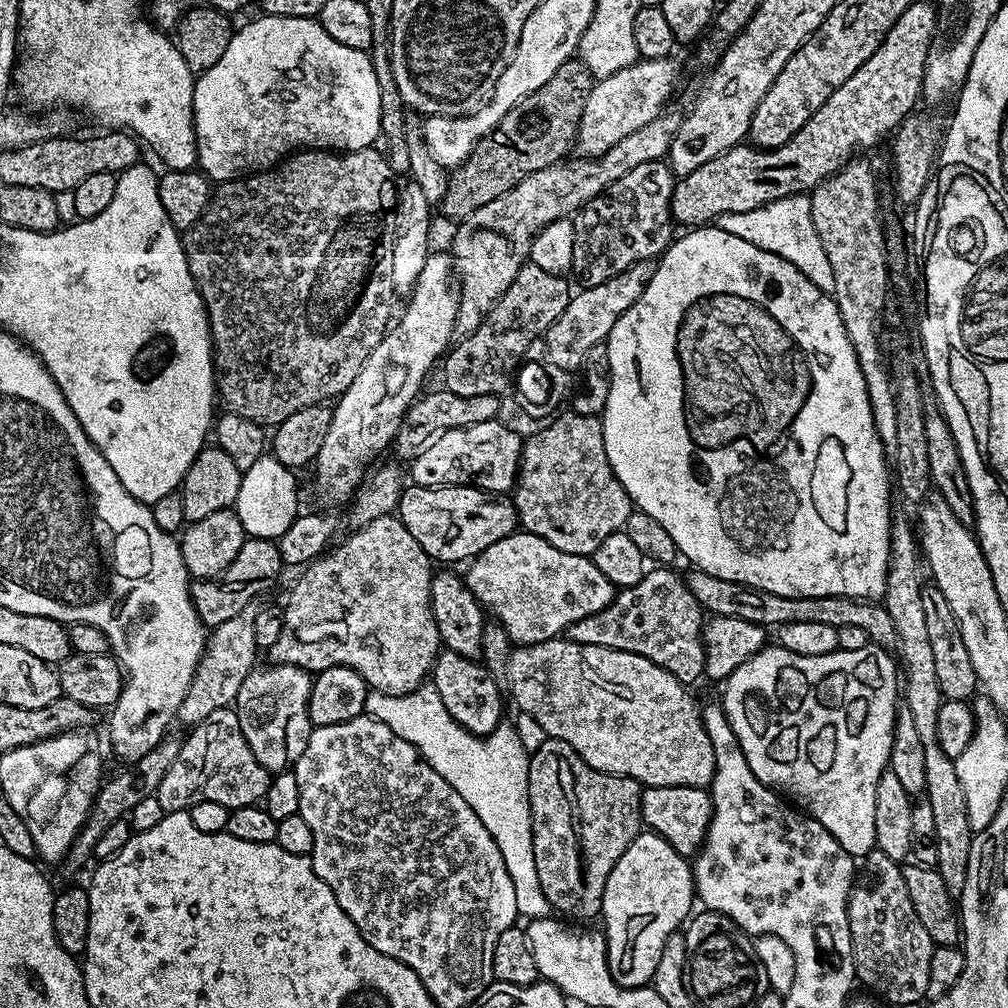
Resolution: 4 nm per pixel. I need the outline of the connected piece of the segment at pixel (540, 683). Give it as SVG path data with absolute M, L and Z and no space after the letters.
M567 638L543 640L511 649L510 698L544 731L545 737L565 740L594 770L629 776L644 788L694 786L708 788L716 773L716 755L702 722L701 705L674 674L650 658L606 646L586 646Z

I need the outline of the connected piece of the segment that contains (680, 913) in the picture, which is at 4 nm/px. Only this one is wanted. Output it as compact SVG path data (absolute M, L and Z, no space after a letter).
M641 831L640 835L634 838L634 842L626 846L626 854L618 858L614 870L610 870L610 878L606 878L604 891L602 931L608 941L610 974L614 982L618 982L618 986L642 988L651 981L658 966L658 958L662 958L662 946L666 946L666 938L670 938L670 934L689 919L693 911L692 900L694 904L692 864L678 855L670 842L666 842L666 838L662 838L657 832Z

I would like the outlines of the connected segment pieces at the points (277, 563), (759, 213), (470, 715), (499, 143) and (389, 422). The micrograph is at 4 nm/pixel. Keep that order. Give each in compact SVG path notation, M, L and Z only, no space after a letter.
M262 538L245 539L242 550L238 550L238 558L234 558L234 562L230 562L230 566L226 566L226 570L218 578L191 581L194 610L199 614L203 624L209 629L214 629L229 618L234 618L238 610L260 598L256 596L270 591L275 586L280 571L285 571L285 568L277 541Z
M805 193L789 195L756 210L722 215L716 221L716 226L726 230L728 234L745 239L759 249L786 258L792 265L797 266L800 272L806 274L820 290L831 294L834 290L834 272L814 227L813 215L810 214L811 200Z
M447 650L441 651L430 673L431 687L442 698L442 706L450 710L450 718L458 722L470 734L488 736L502 722L500 711L504 704L502 693L479 659L463 657Z
M579 58L562 62L562 66L556 71L554 78L550 78L550 82L545 82L543 86L538 86L538 90L534 90L534 94L522 98L522 102L510 109L506 118L502 118L490 134L486 134L477 142L472 153L458 167L451 169L448 189L438 206L439 211L444 211L453 222L465 220L467 216L474 214L474 210L486 206L486 202L494 202L494 198L518 186L522 178L538 170L546 170L551 164L561 163L569 155L567 152L573 151L582 110L586 106L586 98L590 98L593 83L592 71Z
M436 250L428 255L407 301L400 321L398 316L385 332L382 342L374 346L362 370L358 370L358 378L350 382L332 408L326 442L322 442L322 450L318 450L314 461L316 488L328 504L347 505L353 499L369 471L368 463L395 441L408 407L425 387L424 379L432 363L436 359L437 363L449 349L456 327L460 294L454 275L454 261L447 251Z

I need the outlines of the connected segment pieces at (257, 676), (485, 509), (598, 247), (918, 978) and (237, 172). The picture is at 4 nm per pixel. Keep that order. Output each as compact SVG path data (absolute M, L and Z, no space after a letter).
M289 664L260 667L253 667L236 695L238 726L242 726L242 734L246 742L250 742L250 750L254 750L254 758L262 762L269 774L287 772L302 758L302 750L306 750L306 742L310 742L314 726L310 722L308 703L314 676L304 668Z
M471 486L405 487L400 494L398 515L406 530L414 534L418 546L433 562L441 560L444 566L456 566L459 560L471 561L518 528L516 505L511 499Z
M665 161L643 163L575 213L572 272L583 287L601 285L630 265L655 259L665 251L674 236L671 199L675 181L675 173Z
M873 850L866 857L868 872L872 875L872 884L857 883L848 896L848 921L852 939L852 965L856 968L855 979L865 984L869 993L875 994L881 1001L892 1004L916 1004L926 997L926 986L930 982L930 954L933 942L930 934L918 922L914 914L914 902L906 890L904 869L897 861L891 860L879 850Z
M257 15L257 20L244 24L233 31L230 46L222 53L222 58L210 66L210 70L199 73L195 77L194 90L194 130L196 131L196 164L213 182L235 180L245 174L255 174L267 170L273 164L285 159L297 150L331 150L334 152L353 152L372 147L372 143L380 133L379 90L378 81L374 76L374 66L368 52L354 50L354 46L342 46L342 42L334 42L330 34L316 20L306 18L274 18L273 16Z

